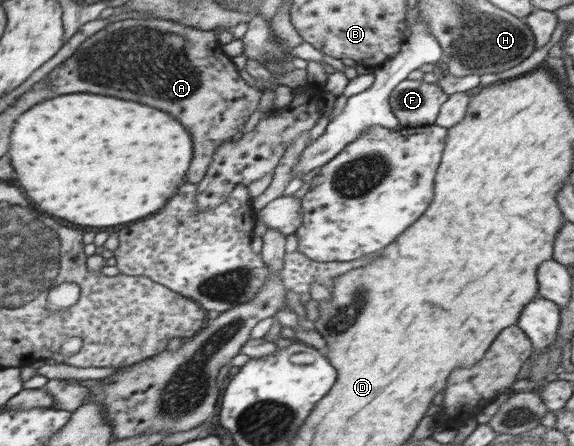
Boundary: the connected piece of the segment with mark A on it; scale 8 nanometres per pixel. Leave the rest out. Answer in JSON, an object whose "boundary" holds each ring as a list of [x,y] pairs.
{"boundary":[[[160,18],[119,20],[109,23],[89,37],[72,57],[48,73],[49,91],[54,91],[54,97],[68,93],[104,93],[110,97],[140,101],[144,105],[164,109],[164,113],[172,113],[172,117],[180,117],[180,121],[188,125],[192,141],[196,141],[196,161],[192,161],[192,169],[188,169],[186,183],[197,184],[206,175],[216,149],[228,143],[228,139],[238,131],[238,127],[249,119],[250,113],[256,111],[256,103],[262,92],[256,91],[254,86],[246,85],[238,77],[234,65],[226,55],[220,55],[218,49],[210,51],[208,47],[220,47],[213,31],[194,29],[174,20]]]}

